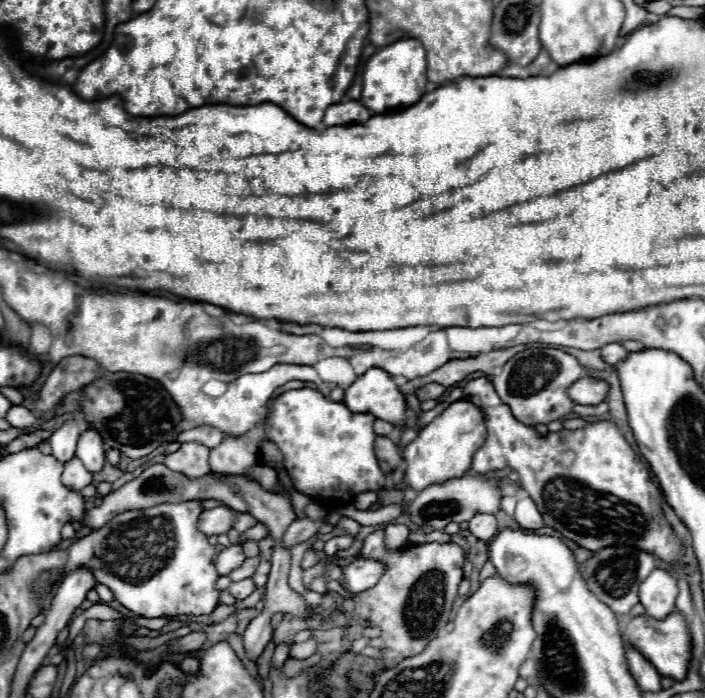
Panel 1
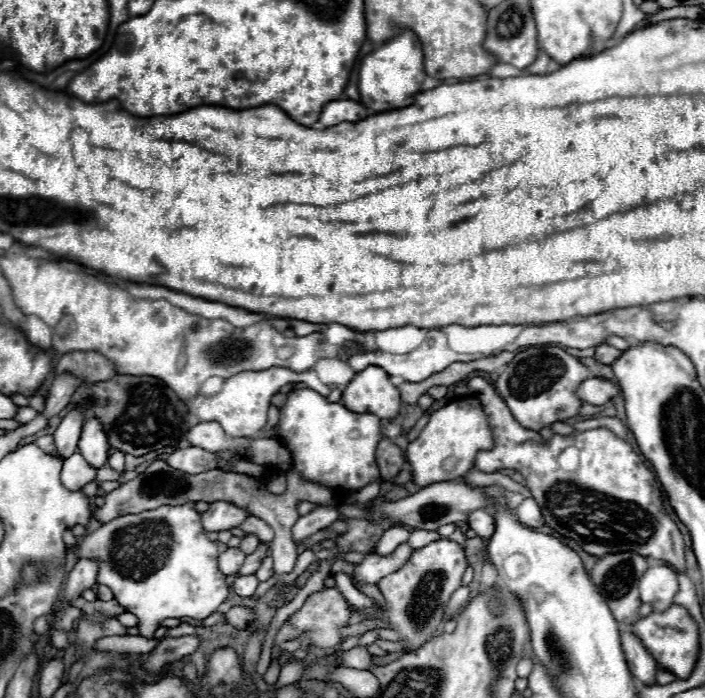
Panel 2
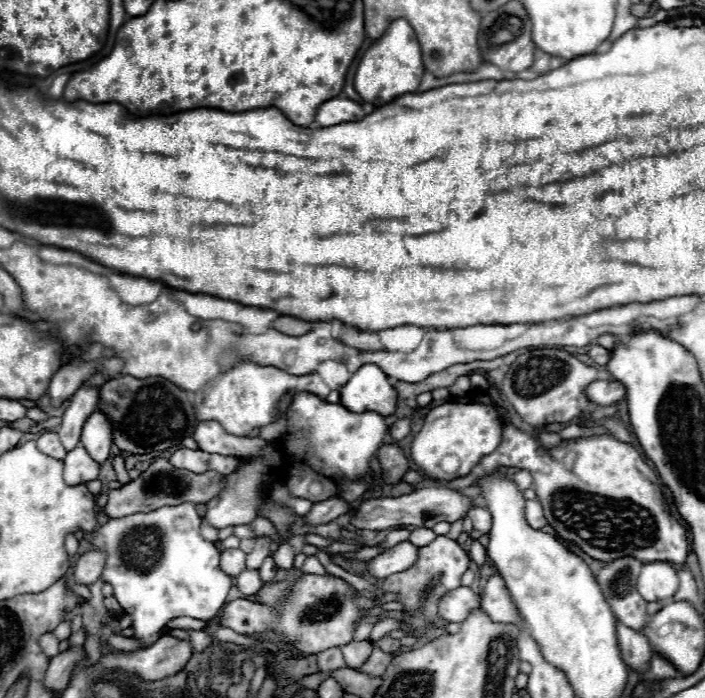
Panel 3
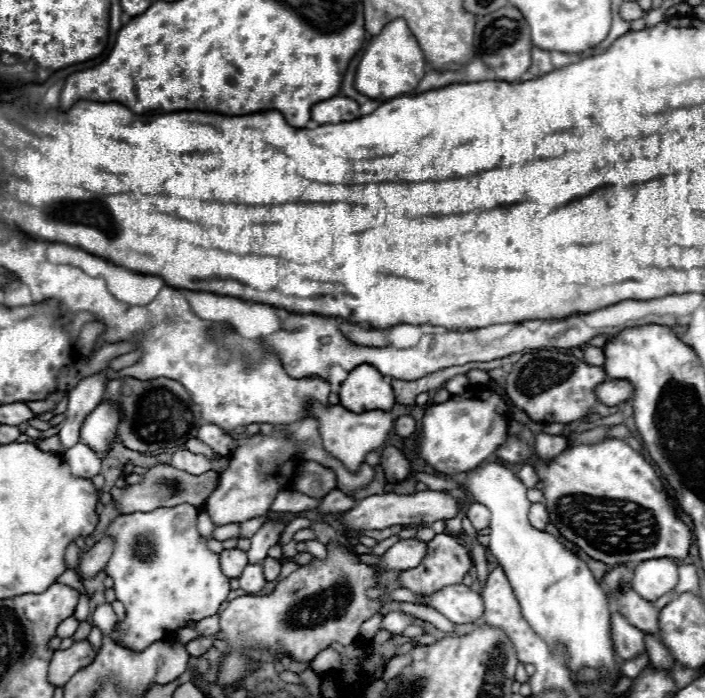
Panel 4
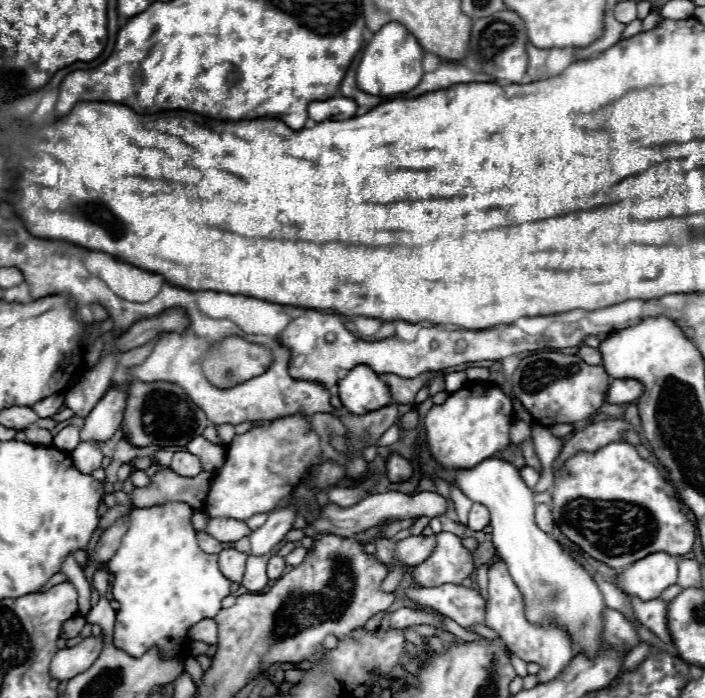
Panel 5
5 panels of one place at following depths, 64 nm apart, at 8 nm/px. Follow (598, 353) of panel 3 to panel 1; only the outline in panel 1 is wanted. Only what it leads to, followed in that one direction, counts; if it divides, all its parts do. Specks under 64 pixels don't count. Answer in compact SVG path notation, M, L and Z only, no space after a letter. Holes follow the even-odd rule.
M606 344L606 346L600 348L600 354L602 354L602 360L604 360L604 362L608 362L608 364L614 366L616 362L624 360L628 352L626 352L620 344Z

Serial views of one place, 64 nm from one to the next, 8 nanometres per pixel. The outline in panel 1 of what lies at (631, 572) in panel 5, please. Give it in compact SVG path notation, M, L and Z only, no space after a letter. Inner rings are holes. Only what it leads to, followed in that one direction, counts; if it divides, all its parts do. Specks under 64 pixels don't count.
M654 568L640 586L640 604L646 608L646 616L666 618L674 610L674 600L678 596L676 578L662 568Z

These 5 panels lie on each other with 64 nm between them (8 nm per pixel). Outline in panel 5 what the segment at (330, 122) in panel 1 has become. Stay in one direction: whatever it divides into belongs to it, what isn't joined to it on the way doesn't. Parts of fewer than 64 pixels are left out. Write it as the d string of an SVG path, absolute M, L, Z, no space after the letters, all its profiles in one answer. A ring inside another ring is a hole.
M334 96L328 100L318 100L310 102L308 106L308 116L314 122L324 122L324 120L348 120L354 118L358 110L358 104L352 98L344 96Z

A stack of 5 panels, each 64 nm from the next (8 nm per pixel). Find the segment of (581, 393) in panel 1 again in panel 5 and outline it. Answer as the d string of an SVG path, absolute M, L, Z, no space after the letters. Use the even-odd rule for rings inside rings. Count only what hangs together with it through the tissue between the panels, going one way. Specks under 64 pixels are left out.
M628 378L628 380L614 380L610 384L606 400L610 404L628 404L628 402L638 400L642 394L644 394L642 382L632 380L632 378Z

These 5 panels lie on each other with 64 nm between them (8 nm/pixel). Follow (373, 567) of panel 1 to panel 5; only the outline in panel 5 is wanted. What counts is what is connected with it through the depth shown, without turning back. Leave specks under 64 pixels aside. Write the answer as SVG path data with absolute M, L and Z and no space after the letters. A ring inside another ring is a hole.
M410 536L398 544L396 554L406 566L418 566L434 552L434 548L436 536Z

